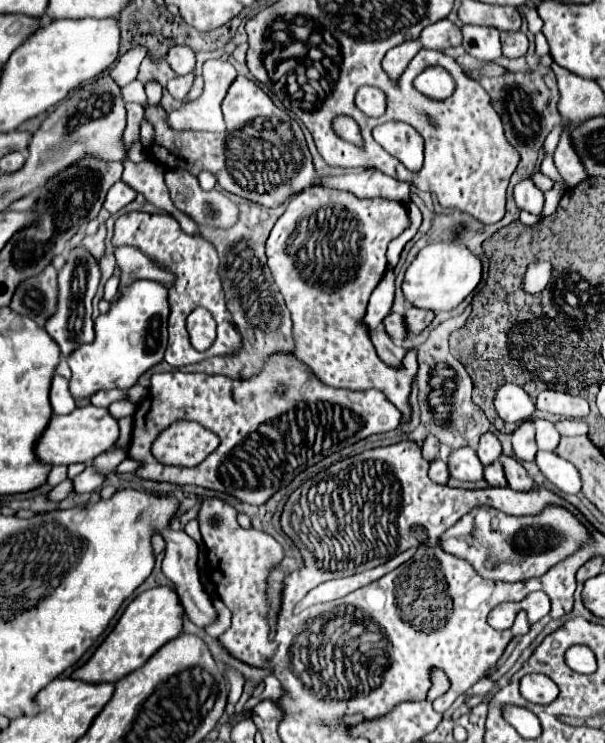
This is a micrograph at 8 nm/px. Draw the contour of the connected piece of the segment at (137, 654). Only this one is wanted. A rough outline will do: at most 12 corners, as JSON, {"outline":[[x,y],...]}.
{"outline":[[169,587],[139,593],[71,673],[115,683],[181,633]]}

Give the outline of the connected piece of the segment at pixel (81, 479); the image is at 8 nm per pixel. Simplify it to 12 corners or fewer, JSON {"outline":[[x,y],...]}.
{"outline":[[91,465],[73,479],[75,493],[93,493],[105,479]]}

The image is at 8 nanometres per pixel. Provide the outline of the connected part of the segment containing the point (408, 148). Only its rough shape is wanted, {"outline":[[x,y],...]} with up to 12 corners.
{"outline":[[390,121],[372,135],[411,173],[423,165],[421,135],[407,123]]}

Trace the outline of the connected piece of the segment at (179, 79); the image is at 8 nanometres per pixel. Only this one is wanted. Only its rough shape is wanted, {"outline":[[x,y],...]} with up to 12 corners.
{"outline":[[195,73],[176,76],[166,89],[173,98],[182,101],[195,81]]}

